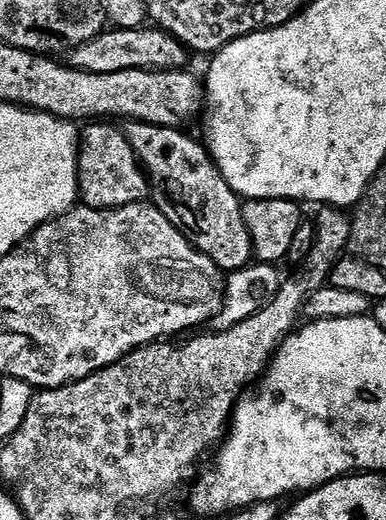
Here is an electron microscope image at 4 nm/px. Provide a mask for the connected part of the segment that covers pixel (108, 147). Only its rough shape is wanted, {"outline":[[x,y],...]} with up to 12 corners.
{"outline":[[107,120],[79,135],[79,197],[95,210],[144,201],[148,175]]}

